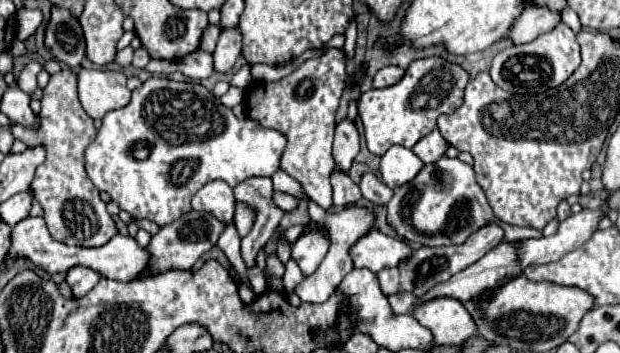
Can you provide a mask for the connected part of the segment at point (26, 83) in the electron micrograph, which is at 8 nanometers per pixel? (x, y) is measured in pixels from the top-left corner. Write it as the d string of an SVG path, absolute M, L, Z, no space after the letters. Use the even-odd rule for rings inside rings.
M37 61L29 63L29 65L21 71L21 75L19 75L19 79L17 79L19 89L31 95L31 93L37 89L37 73L39 73L39 71L41 71L41 65L39 65Z

